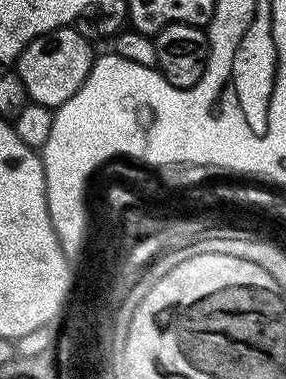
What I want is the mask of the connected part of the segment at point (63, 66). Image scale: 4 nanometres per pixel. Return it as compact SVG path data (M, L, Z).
M77 27L48 31L32 39L16 62L16 72L24 83L27 98L53 110L68 103L68 99L84 87L84 79L88 79L88 71L92 71L96 56L93 47L89 37L84 36Z

